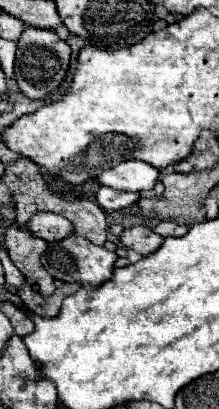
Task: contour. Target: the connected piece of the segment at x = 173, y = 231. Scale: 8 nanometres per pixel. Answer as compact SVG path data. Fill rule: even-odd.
M159 222L159 224L155 226L155 232L157 232L159 236L163 236L163 238L167 238L167 236L183 236L187 230L189 230L187 226L177 224L177 222Z

